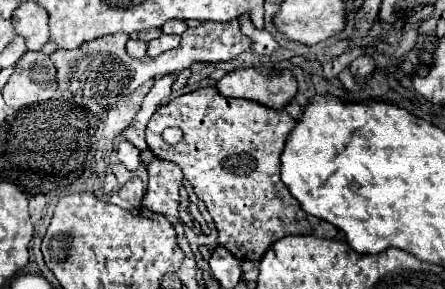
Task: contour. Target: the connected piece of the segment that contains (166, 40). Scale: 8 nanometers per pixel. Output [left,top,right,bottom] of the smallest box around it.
[148,34,180,52]

